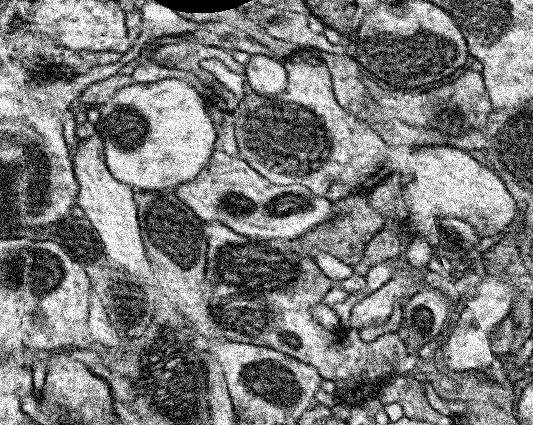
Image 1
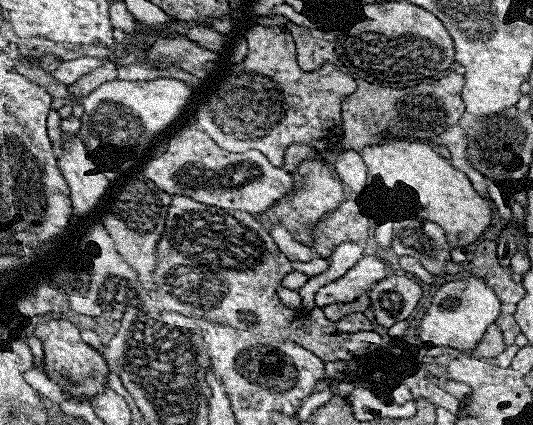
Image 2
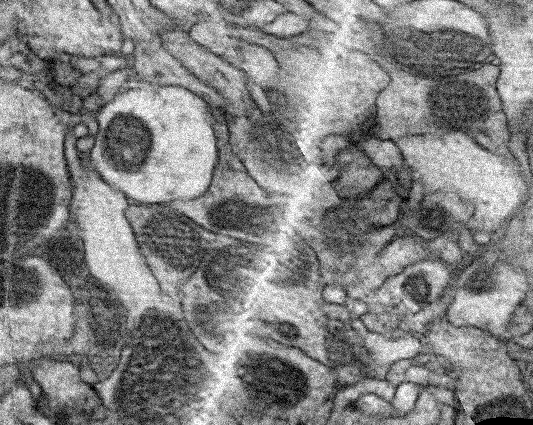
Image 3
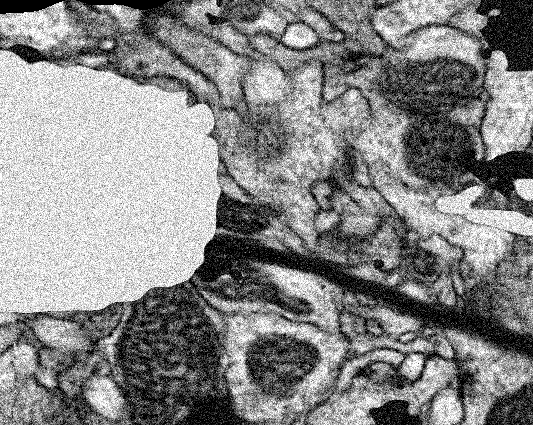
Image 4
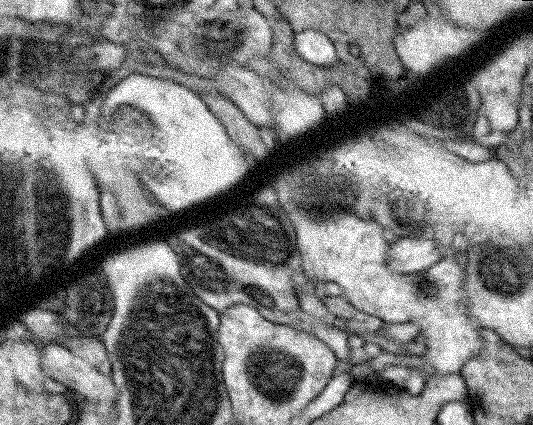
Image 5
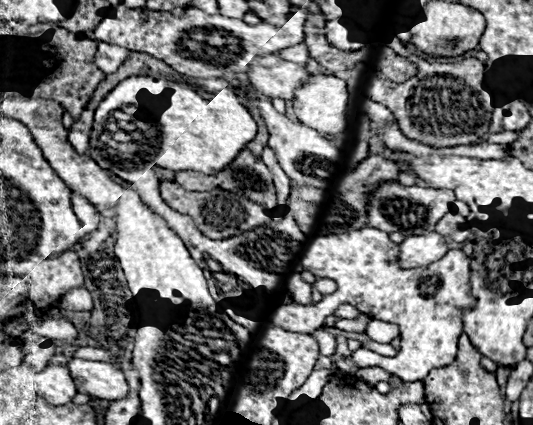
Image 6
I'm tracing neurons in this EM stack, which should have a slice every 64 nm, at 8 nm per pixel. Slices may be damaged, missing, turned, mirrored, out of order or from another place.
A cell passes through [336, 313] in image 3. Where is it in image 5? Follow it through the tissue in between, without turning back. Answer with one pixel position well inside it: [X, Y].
[344, 310]

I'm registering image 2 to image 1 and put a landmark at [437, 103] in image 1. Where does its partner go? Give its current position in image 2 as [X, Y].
[411, 99]

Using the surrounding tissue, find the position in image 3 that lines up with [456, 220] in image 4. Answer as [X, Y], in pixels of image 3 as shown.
[471, 170]

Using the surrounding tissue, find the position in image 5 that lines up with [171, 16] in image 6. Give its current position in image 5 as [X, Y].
[173, 10]

